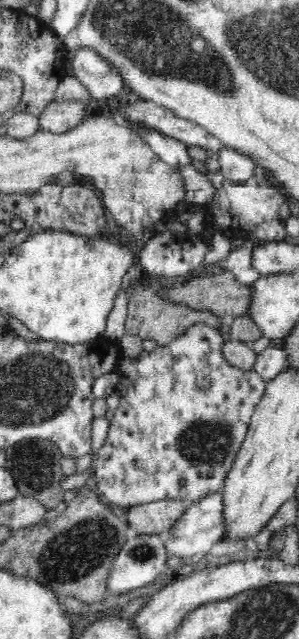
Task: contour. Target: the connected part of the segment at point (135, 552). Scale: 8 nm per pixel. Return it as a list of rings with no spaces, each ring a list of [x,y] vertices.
[[[132,533],[126,544],[122,546],[120,554],[114,560],[114,568],[110,572],[109,592],[115,596],[128,595],[136,588],[145,586],[158,578],[158,574],[166,568],[169,550],[166,549],[166,533]]]

